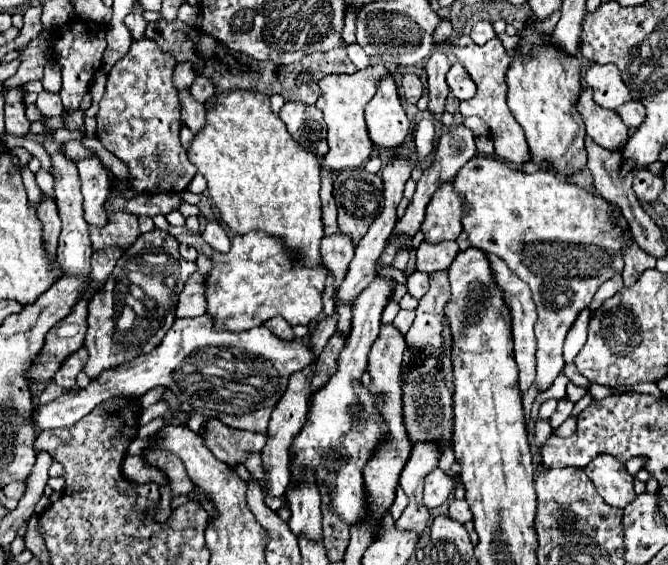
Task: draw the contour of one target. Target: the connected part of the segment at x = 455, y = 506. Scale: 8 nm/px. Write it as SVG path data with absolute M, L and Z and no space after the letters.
M453 500L453 502L449 504L449 516L455 518L455 520L459 520L459 522L463 522L463 524L473 518L473 516L471 516L471 510L469 510L469 506L467 506L465 500Z

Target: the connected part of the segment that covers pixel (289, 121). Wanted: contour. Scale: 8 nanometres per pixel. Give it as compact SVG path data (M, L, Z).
M285 102L279 112L289 134L297 144L323 158L327 154L327 128L321 110L301 102Z

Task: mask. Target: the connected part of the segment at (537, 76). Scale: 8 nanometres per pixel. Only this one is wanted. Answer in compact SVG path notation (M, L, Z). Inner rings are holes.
M525 28L521 32L521 52L531 52L531 58L515 58L509 72L507 72L507 86L509 86L509 94L507 94L507 104L511 114L515 116L515 120L519 122L519 126L525 132L525 140L529 146L529 156L531 162L541 164L547 162L555 174L559 176L571 176L581 172L587 166L587 154L585 154L585 126L583 126L583 118L577 112L577 98L581 94L581 68L579 68L579 60L577 58L559 58L559 50L555 50L555 46L551 46L551 36L547 36L547 46L535 46L539 34L533 34L529 28Z

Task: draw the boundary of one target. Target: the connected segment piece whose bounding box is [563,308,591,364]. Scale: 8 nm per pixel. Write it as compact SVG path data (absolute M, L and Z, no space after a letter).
M583 308L575 320L575 324L571 326L571 330L567 332L567 338L565 338L565 362L573 362L573 358L579 354L579 350L583 348L585 344L585 338L587 338L587 324L591 320L591 310L589 308Z

